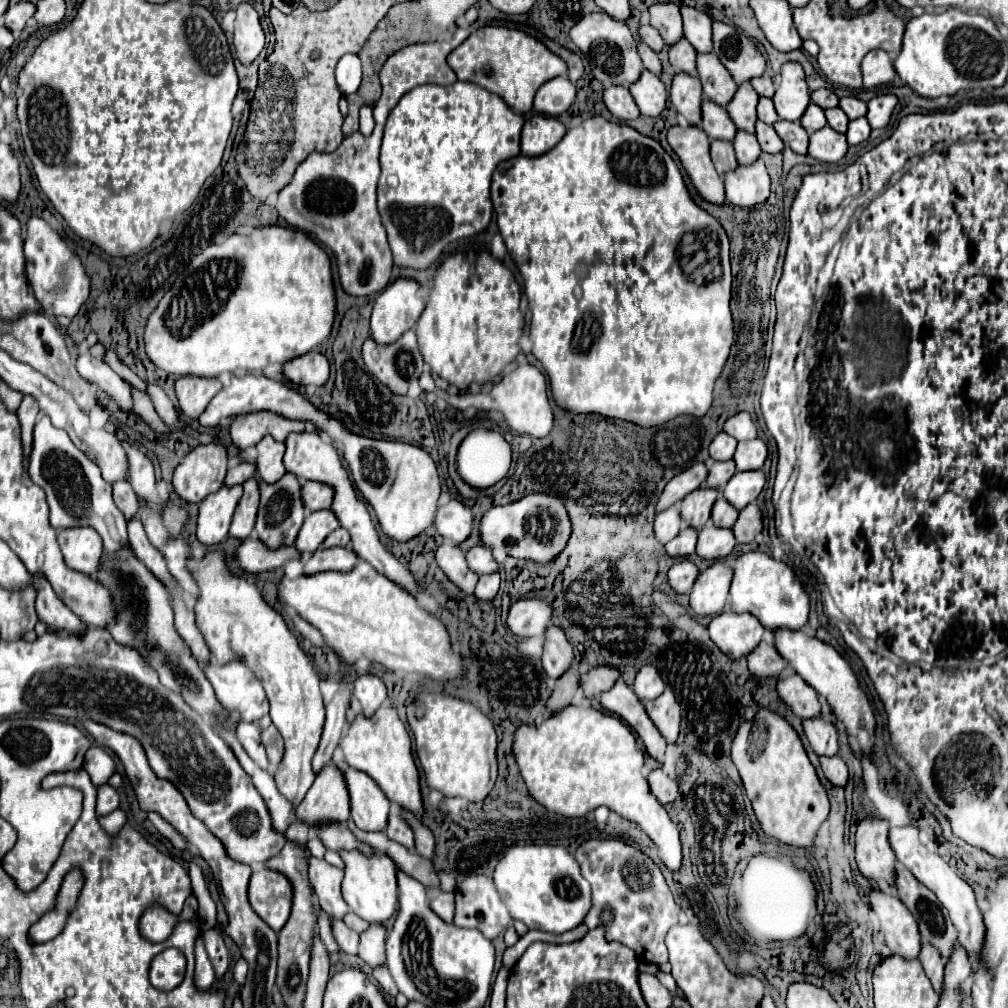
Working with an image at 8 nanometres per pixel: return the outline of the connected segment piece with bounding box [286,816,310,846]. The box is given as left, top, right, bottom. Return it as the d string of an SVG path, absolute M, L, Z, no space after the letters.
M292 816L290 826L286 828L286 838L288 838L288 840L294 840L294 842L298 842L298 844L302 844L302 846L306 846L308 834L310 834L310 830L304 828L304 824L300 824L300 822L296 820L296 816Z

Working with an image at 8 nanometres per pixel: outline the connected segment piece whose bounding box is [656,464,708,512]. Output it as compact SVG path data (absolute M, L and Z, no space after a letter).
M696 464L696 466L686 468L678 476L674 476L666 484L666 488L664 488L664 492L662 492L662 496L660 496L658 504L656 504L656 512L678 504L686 494L690 494L692 490L700 488L704 484L704 480L706 480L706 474L708 474L706 466L704 464Z

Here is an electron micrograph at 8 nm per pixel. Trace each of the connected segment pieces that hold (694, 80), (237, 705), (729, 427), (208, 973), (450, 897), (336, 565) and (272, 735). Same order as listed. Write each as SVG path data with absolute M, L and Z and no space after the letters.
M676 74L672 78L670 102L674 108L690 122L700 124L700 102L702 102L702 84L694 74Z
M230 662L226 666L210 664L204 672L216 690L218 702L226 710L240 712L242 722L258 722L268 714L270 704L262 684L242 662Z
M738 412L738 414L730 416L724 422L724 432L728 432L728 436L736 438L738 442L746 442L746 440L756 438L756 426L754 426L748 412Z
M202 938L196 940L196 974L194 974L194 980L202 990L210 988L216 982L216 972L212 968L212 962L210 962L206 950L204 950Z
M440 892L438 896L432 898L430 908L444 920L444 922L452 922L454 918L454 892Z
M320 548L316 554L304 564L304 574L324 572L324 570L340 570L350 572L358 562L358 554L348 548Z
M276 726L262 730L262 744L266 748L270 766L276 768L280 764L280 758L284 758L284 740L282 740L280 732L276 730Z

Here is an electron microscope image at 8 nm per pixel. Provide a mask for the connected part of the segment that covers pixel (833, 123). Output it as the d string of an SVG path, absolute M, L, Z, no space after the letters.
M828 108L828 110L824 110L824 114L826 114L826 120L828 120L830 128L834 128L836 132L842 132L842 134L846 132L848 118L844 116L844 112L840 108Z

